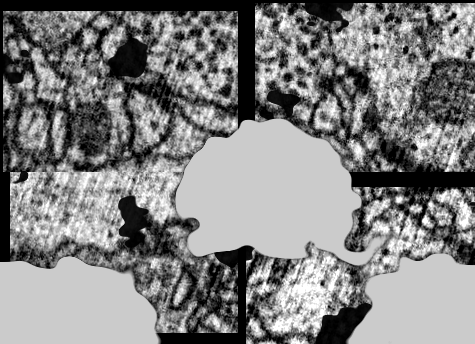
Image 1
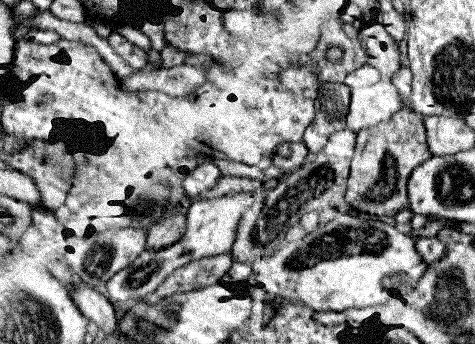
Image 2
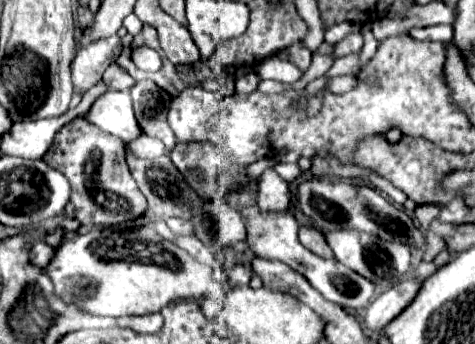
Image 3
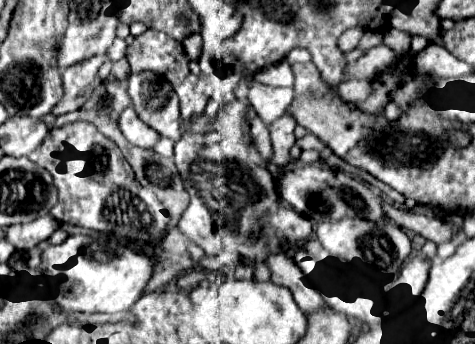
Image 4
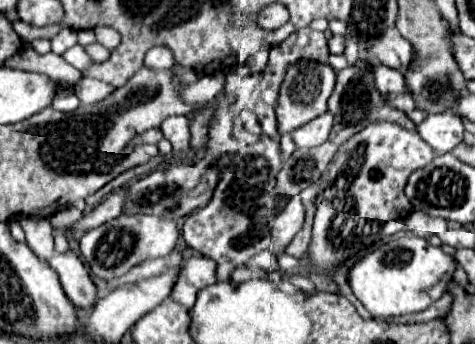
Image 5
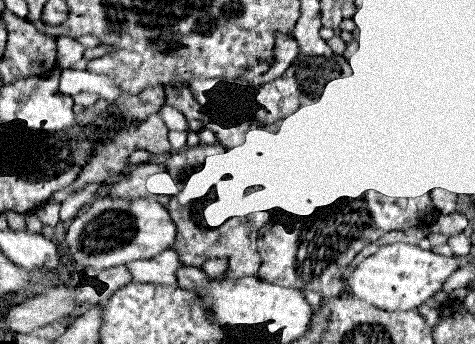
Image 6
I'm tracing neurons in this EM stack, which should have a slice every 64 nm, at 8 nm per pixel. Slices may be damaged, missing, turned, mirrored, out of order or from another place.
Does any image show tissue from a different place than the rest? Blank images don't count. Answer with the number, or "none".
1

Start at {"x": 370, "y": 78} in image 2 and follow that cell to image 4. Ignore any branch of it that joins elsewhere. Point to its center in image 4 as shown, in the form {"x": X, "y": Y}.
{"x": 120, "y": 70}

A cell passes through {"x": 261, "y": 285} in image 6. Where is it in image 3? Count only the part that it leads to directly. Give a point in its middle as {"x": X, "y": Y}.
{"x": 273, "y": 323}

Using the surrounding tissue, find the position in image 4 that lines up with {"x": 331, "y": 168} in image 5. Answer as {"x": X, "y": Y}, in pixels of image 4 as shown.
{"x": 128, "y": 171}

